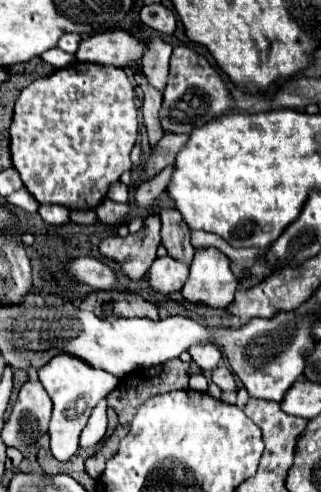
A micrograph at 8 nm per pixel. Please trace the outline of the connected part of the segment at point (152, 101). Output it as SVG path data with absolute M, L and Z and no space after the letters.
M137 72L135 74L135 82L143 90L143 120L145 120L145 126L147 126L149 142L153 146L163 136L163 132L159 128L159 120L157 120L163 94L159 90L151 88L151 84L147 82L147 78L143 78L143 72Z

